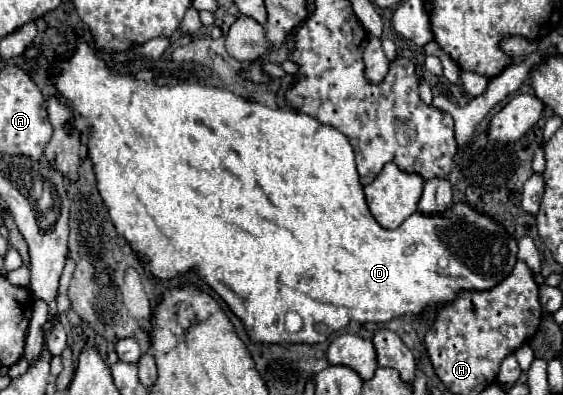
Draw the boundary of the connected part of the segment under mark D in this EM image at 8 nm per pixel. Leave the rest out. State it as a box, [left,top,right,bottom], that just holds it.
[49,34,517,346]

